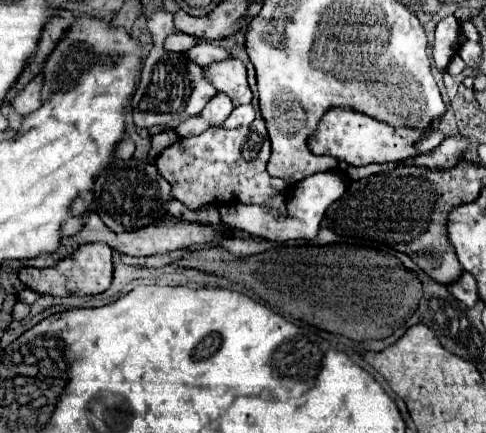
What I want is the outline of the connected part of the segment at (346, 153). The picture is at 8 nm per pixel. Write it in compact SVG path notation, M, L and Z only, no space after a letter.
M330 107L324 117L320 119L318 123L318 129L316 133L308 139L308 149L314 153L314 155L330 155L338 161L346 161L348 165L370 165L370 163L398 163L398 161L406 161L410 157L416 157L418 151L416 151L416 143L420 143L422 139L426 139L432 131L432 125L428 127L428 131L414 131L414 129L408 129L408 127L392 127L388 123L380 123L372 117L368 117L366 113L360 113L360 111L354 111L354 109L346 109L346 107Z

